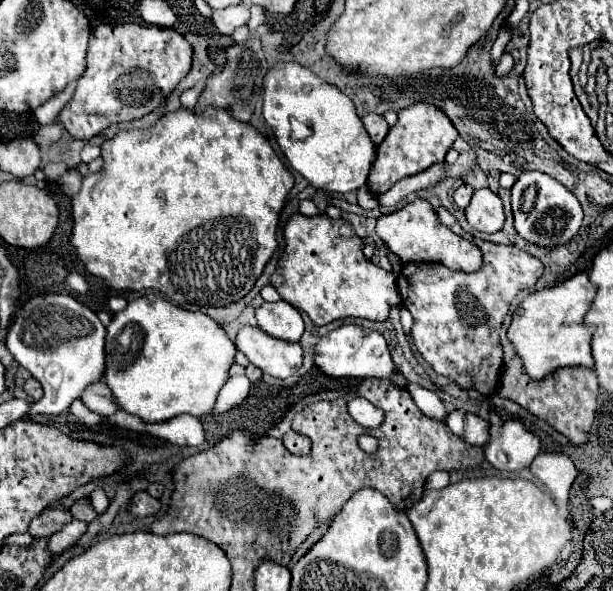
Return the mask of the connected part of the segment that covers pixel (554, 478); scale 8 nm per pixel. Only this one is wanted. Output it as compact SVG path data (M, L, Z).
M539 453L529 469L557 501L567 501L571 483L577 477L577 469L567 455Z

